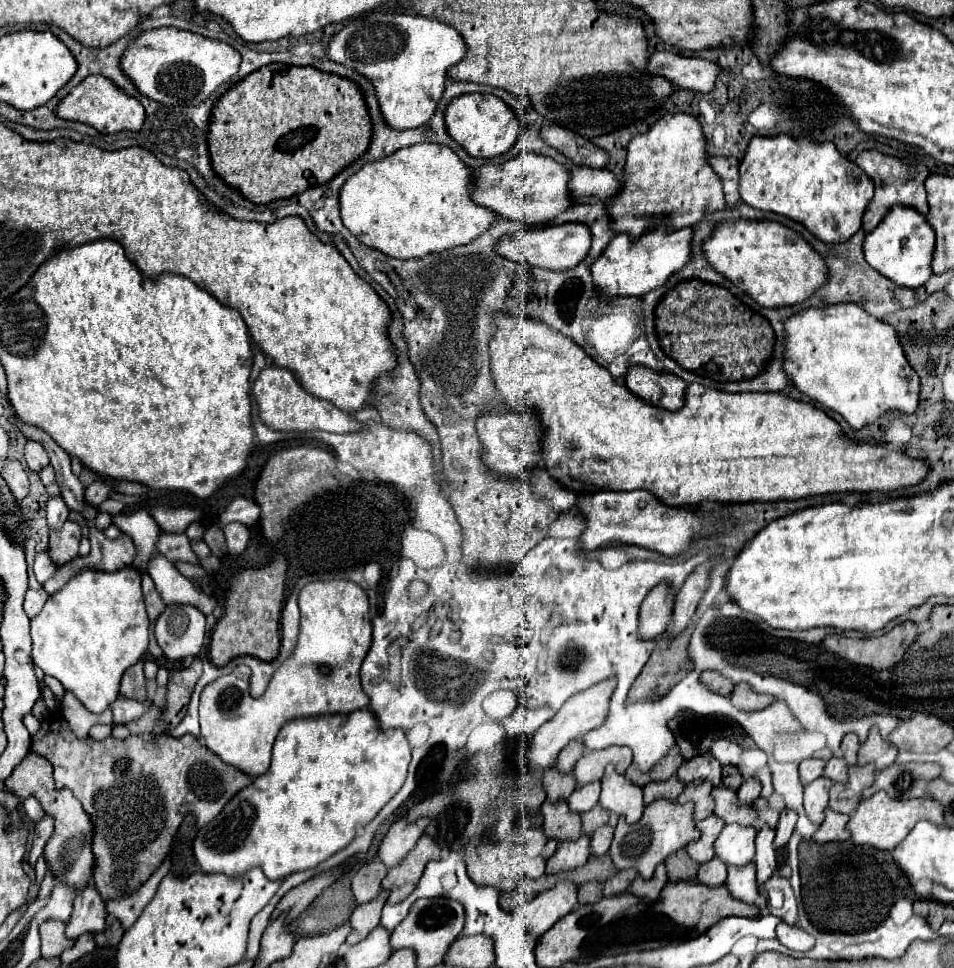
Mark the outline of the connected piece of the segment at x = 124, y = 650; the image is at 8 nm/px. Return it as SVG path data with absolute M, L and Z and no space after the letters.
M124 567L114 573L80 571L60 591L48 597L44 609L30 621L32 661L46 675L56 677L66 691L74 693L92 713L102 713L118 697L122 673L148 649L148 615L140 587L140 571Z

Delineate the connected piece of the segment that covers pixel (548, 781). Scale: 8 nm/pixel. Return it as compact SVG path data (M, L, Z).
M548 769L544 777L544 791L548 801L568 801L570 793L574 793L576 781L570 775L560 775L556 769Z

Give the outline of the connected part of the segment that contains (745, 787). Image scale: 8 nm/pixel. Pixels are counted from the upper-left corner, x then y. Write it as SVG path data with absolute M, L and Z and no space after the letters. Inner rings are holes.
M744 781L742 785L740 785L740 789L738 789L738 801L740 801L740 805L752 805L754 803L754 799L758 799L760 797L760 783L758 781Z

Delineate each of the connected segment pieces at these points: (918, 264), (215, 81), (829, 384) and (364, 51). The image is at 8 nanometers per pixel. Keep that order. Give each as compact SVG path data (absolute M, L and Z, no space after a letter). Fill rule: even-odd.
M896 205L882 219L882 223L866 233L864 257L866 261L884 277L902 287L922 287L932 277L932 257L934 257L936 233L926 221L926 217L910 207Z
M174 27L142 33L122 57L122 71L134 81L142 95L164 105L200 105L216 89L238 73L242 55L224 41L208 39Z
M838 303L826 305L822 309L800 311L786 321L786 339L784 369L792 383L810 399L822 403L826 409L840 413L852 429L872 425L888 411L910 415L918 409L920 377L906 361L902 343L898 341L898 331L892 325L868 315L856 303Z
M374 11L364 17L352 19L340 33L332 37L328 47L328 57L332 61L344 63L372 81L372 85L376 87L382 115L386 123L394 129L414 129L432 119L434 109L438 107L438 101L442 99L442 93L446 89L448 69L460 63L464 55L466 55L466 43L454 27L420 15L412 17L404 13L382 13L382 11Z

